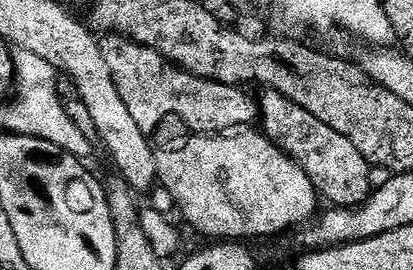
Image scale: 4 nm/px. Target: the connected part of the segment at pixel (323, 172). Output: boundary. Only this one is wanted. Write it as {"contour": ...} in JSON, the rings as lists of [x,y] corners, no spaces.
{"contour":[[[264,90],[262,94],[263,96],[260,94],[257,99],[259,119],[261,124],[263,123],[262,134],[266,135],[268,141],[280,147],[293,162],[301,165],[301,169],[305,169],[309,181],[313,181],[316,191],[326,202],[328,199],[331,207],[362,207],[373,190],[373,182],[371,183],[373,168],[365,161],[365,157],[361,157],[361,153],[357,153],[353,141],[349,141],[349,137],[341,137],[337,129],[329,129],[329,125],[317,121],[317,117],[301,109],[301,105],[293,105],[289,97],[281,97],[281,93],[269,90]]]}

